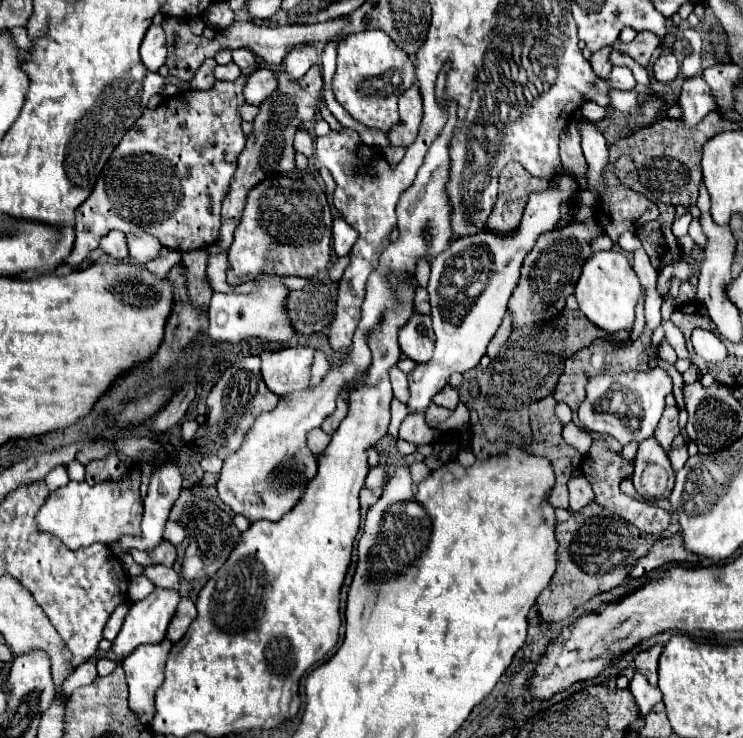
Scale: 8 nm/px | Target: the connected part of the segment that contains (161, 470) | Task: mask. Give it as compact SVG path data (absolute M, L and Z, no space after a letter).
M164 461L154 469L148 483L148 493L144 497L144 519L142 537L120 537L118 545L122 553L130 549L148 551L162 541L164 523L168 521L174 501L180 497L182 477L174 461Z

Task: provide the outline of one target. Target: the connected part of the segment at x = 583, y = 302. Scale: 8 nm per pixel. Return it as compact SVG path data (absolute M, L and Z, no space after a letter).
M594 251L582 267L582 275L576 281L574 297L580 305L580 311L600 329L608 333L622 331L634 325L634 307L638 303L642 285L626 255L620 251Z

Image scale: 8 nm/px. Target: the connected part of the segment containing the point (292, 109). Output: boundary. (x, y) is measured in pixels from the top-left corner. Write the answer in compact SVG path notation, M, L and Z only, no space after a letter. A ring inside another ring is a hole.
M310 67L308 73L300 81L292 81L284 71L278 71L278 89L260 105L260 113L254 119L254 131L246 141L244 151L238 157L238 173L234 173L234 179L230 183L230 195L224 199L222 205L222 229L220 229L220 247L228 251L234 237L234 231L240 221L240 209L244 209L246 195L250 185L260 183L262 179L268 179L278 173L294 171L294 147L292 139L296 129L304 121L312 121L318 113L318 103L322 101L323 80L320 67ZM316 103L316 105L306 105Z

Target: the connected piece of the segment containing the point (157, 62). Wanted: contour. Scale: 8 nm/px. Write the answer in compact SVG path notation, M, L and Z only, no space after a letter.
M150 25L142 45L140 45L140 57L144 61L144 65L150 71L158 71L160 65L164 65L166 61L166 39L164 39L164 31L158 25Z

